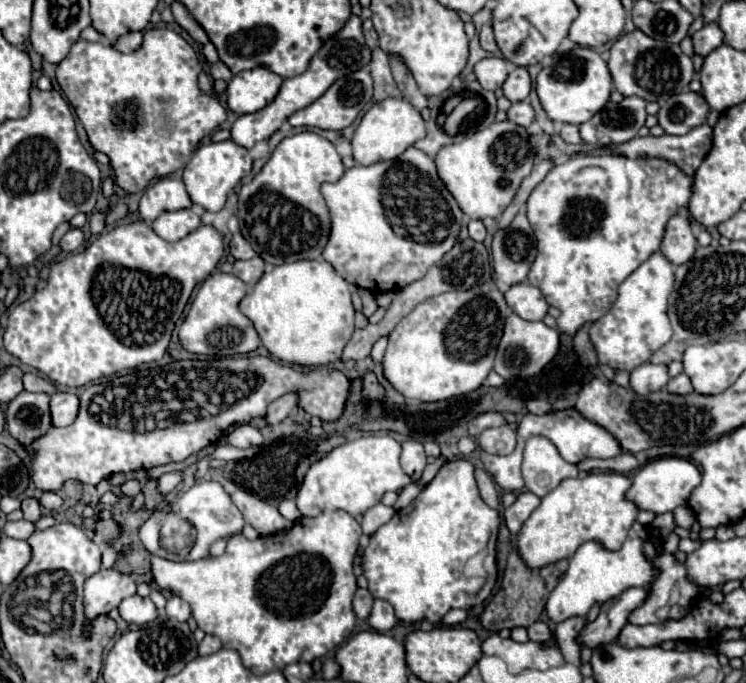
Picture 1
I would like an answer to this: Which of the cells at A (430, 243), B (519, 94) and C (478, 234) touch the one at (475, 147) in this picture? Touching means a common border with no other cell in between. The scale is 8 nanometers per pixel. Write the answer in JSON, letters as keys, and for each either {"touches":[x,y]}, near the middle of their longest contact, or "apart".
{"A":{"touches":[448,189]},"B":"apart","C":{"touches":[476,218]}}

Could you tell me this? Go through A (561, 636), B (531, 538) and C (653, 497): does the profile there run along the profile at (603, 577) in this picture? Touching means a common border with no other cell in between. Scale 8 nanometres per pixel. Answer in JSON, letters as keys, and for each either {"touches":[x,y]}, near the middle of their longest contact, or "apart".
{"A":{"touches":[570,617]},"B":{"touches":[600,543]},"C":"apart"}

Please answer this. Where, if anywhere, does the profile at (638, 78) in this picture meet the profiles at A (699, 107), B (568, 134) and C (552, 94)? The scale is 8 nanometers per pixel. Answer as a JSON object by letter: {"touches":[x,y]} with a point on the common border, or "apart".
{"A":{"touches":[673,95]},"B":"apart","C":{"touches":[609,72]}}

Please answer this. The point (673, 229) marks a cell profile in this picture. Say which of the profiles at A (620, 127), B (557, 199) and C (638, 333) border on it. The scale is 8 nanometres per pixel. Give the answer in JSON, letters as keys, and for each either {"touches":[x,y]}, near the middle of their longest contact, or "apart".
{"A":"apart","B":{"touches":[666,224]},"C":{"touches":[667,258]}}

